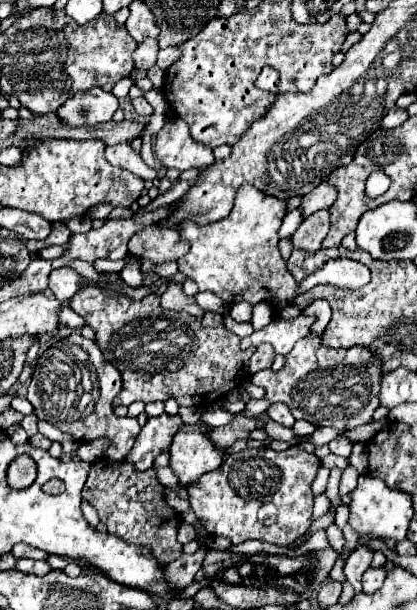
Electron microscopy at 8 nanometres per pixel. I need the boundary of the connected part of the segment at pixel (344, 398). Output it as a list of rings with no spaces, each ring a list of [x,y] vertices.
[[[306,336],[296,342],[294,350],[286,356],[282,370],[256,372],[250,380],[266,390],[262,400],[246,402],[240,414],[258,416],[274,402],[286,402],[296,420],[306,420],[314,426],[332,426],[336,430],[350,430],[372,420],[374,410],[380,406],[382,358],[364,346],[334,350],[322,344],[320,336]]]

